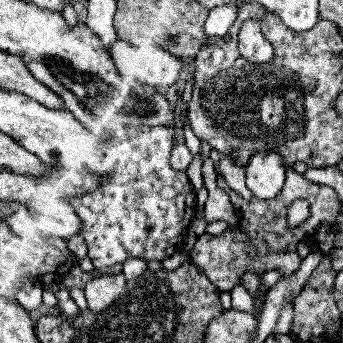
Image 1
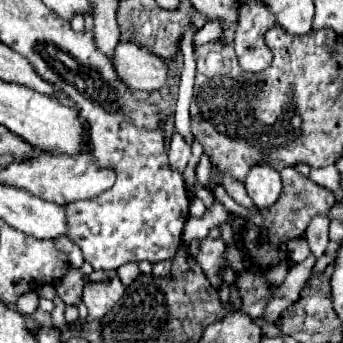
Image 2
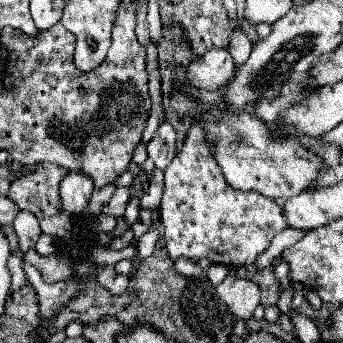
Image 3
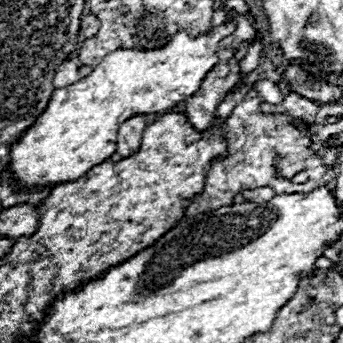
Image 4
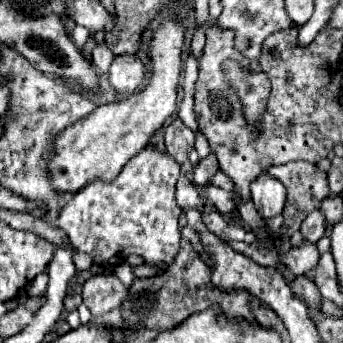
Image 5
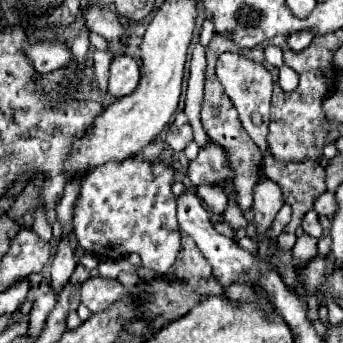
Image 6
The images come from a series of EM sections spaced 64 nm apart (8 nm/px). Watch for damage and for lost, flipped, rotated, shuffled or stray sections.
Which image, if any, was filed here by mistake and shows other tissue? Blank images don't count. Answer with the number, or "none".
4

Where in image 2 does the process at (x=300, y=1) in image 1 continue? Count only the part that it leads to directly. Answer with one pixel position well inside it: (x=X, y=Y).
(x=295, y=9)

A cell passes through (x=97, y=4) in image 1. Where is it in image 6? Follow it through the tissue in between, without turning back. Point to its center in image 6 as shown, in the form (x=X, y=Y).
(x=102, y=60)

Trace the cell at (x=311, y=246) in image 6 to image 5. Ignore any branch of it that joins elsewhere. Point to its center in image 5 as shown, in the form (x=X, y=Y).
(x=304, y=258)

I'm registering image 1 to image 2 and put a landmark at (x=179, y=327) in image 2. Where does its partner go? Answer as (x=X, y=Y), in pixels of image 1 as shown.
(x=182, y=322)

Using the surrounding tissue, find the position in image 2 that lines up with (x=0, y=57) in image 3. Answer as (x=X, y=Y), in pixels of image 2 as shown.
(x=342, y=57)

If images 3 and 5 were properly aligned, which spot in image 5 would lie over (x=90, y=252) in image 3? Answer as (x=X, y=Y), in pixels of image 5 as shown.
(x=252, y=252)

